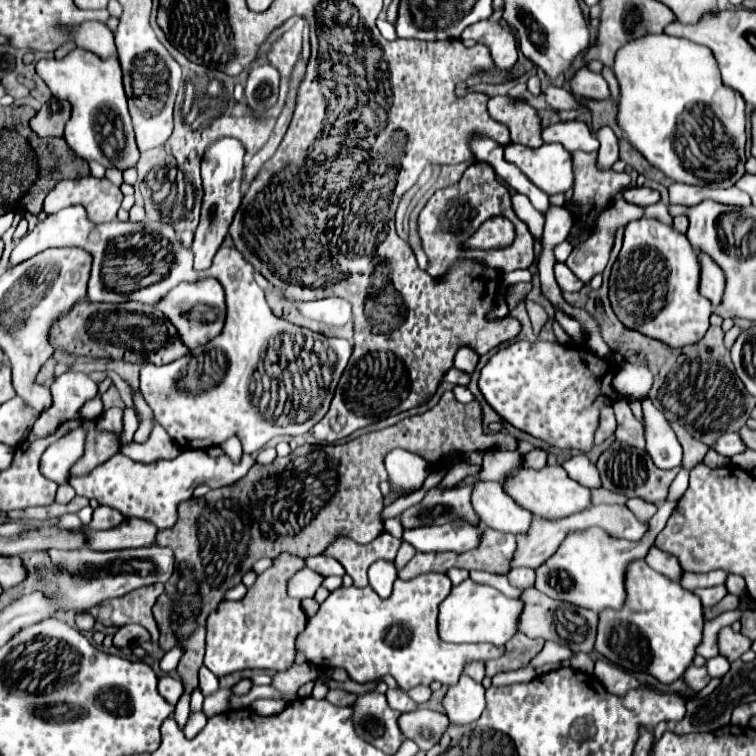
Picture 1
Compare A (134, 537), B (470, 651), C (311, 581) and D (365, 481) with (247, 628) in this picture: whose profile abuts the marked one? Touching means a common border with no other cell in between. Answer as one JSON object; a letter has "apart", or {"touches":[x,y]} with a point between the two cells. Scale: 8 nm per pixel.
{"A":"apart","B":{"touches":[299,634]},"C":{"touches":[286,586]},"D":{"touches":[206,630]}}

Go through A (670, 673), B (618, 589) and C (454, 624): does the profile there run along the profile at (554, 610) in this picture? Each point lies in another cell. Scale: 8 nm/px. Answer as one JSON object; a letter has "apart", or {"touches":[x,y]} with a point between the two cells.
{"A":{"touches":[596,634]},"B":{"touches":[571,603]},"C":{"touches":[521,614]}}

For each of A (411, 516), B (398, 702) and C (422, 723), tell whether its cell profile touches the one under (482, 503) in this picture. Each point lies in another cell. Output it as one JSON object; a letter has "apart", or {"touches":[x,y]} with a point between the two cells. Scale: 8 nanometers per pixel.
{"A":{"touches":[473,506]},"B":"apart","C":"apart"}

